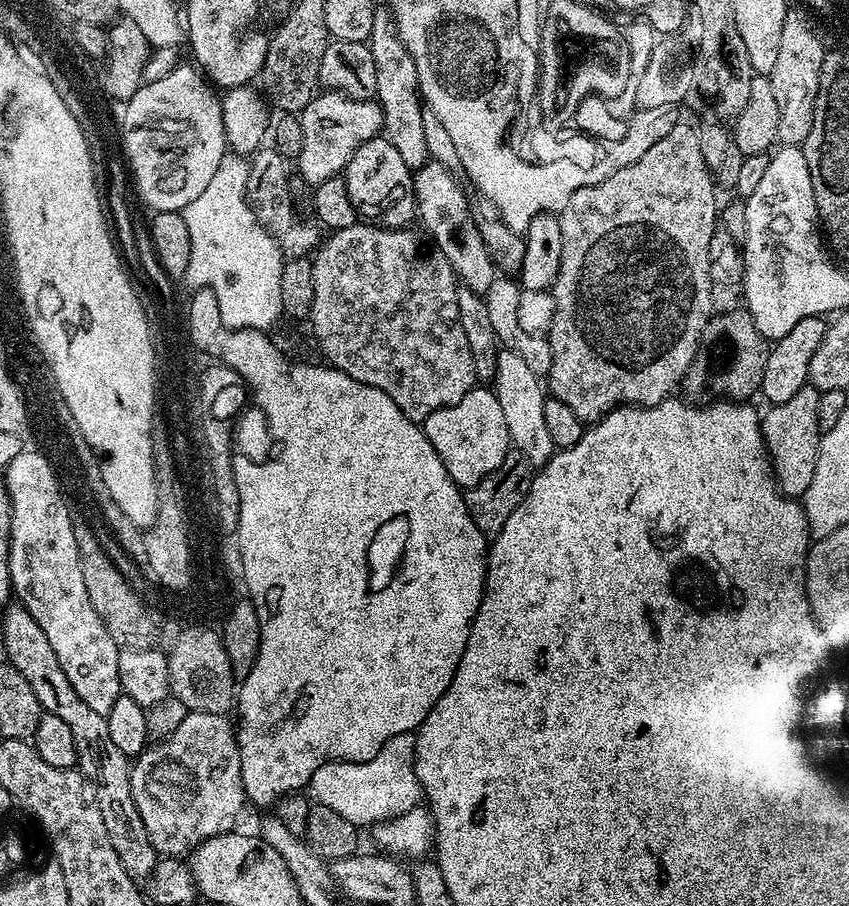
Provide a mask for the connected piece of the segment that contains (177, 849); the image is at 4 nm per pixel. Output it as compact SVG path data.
M189 711L174 733L152 745L131 765L131 794L157 853L178 858L206 838L233 831L246 797L231 719L224 714Z

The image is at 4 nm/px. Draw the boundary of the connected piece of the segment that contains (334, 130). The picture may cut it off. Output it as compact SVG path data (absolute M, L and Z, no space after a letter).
M331 90L313 96L298 117L302 126L302 150L294 164L300 167L297 168L299 176L311 186L326 182L326 178L331 176L341 175L354 150L358 150L362 142L381 135L384 127L384 115L375 99L351 100L344 93Z

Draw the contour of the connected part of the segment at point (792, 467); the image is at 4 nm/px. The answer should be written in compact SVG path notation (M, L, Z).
M805 386L789 398L787 402L773 404L763 413L760 429L764 435L764 446L774 469L778 487L785 496L803 497L810 478L814 478L814 466L818 462L818 446L821 431L818 426L818 398L821 392L817 388Z

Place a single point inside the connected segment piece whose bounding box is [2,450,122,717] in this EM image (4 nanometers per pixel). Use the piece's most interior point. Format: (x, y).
(46, 575)

